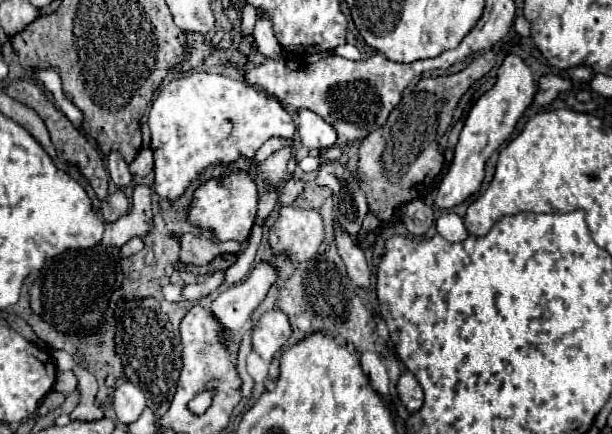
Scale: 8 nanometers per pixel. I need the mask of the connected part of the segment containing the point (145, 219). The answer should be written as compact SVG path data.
M136 185L132 199L132 211L116 223L106 223L102 245L122 247L134 237L144 237L152 231L152 205L150 205L150 187Z

